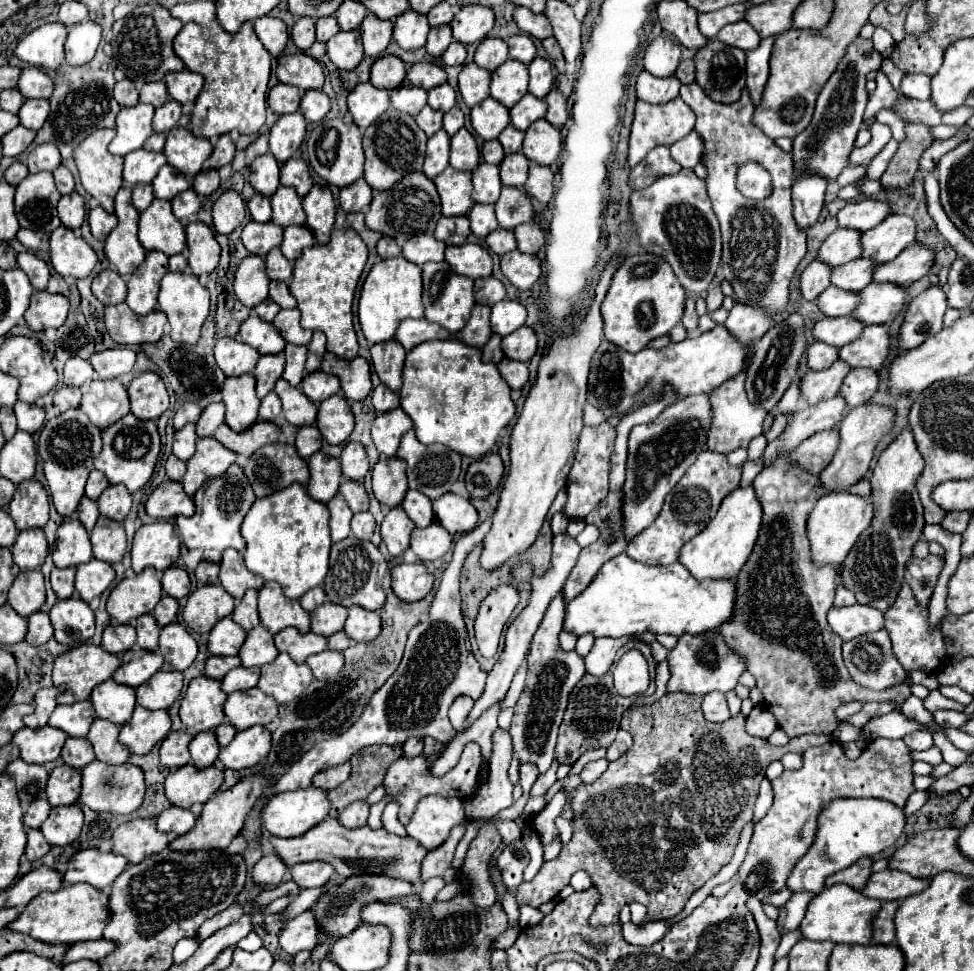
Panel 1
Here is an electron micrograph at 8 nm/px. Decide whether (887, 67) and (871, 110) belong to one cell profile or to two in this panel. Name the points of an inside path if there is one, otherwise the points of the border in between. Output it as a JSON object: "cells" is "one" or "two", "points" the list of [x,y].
{"cells":"two","points":[[880,69],[882,69],[882,71],[888,76],[888,79],[890,80],[890,83],[892,84],[894,91],[900,93]]}

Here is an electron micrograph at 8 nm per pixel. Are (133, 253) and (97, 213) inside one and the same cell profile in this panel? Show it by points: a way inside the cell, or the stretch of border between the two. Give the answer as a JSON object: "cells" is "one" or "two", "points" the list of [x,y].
{"cells":"two","points":[[103,242],[106,240],[106,237],[110,235],[110,233],[115,229],[115,226],[118,224],[118,218],[115,214]]}

